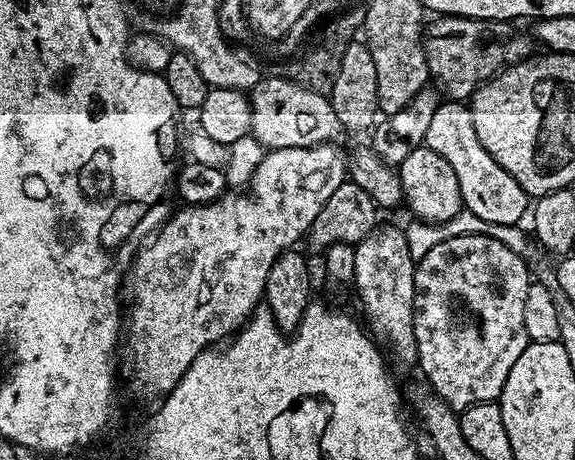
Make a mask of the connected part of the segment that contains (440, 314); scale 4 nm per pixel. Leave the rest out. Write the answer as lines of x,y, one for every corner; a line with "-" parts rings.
461,234
455,238
444,240
436,244
427,254
417,259
414,268
414,327
416,328
416,344
418,345
417,365
422,366
422,374
434,393
439,394
450,405
459,412
472,404
481,402
492,402
502,397
502,389
508,380
508,372
512,372
512,364
520,360
520,352
528,344
526,329
524,328
524,300
528,297
528,288
532,284
532,270
527,259
522,254
517,254
508,249
500,240
492,240
483,234

